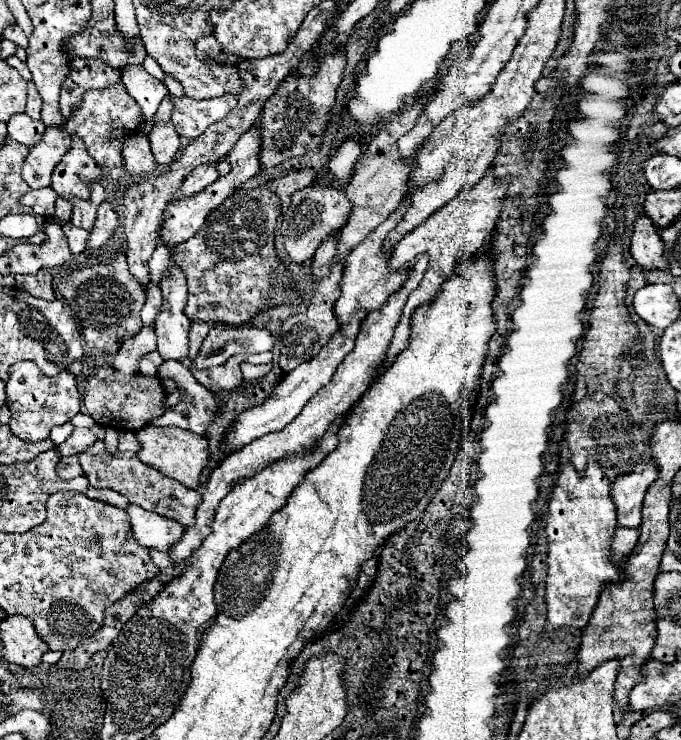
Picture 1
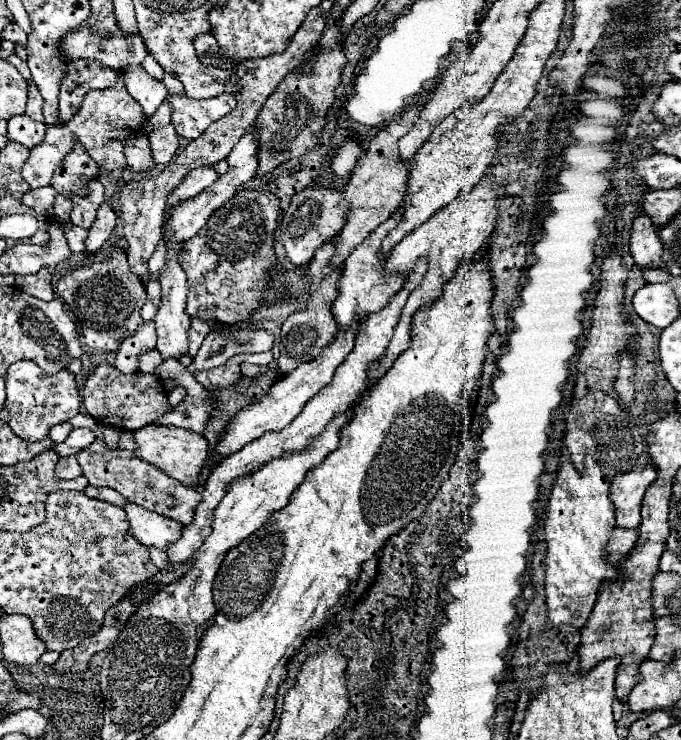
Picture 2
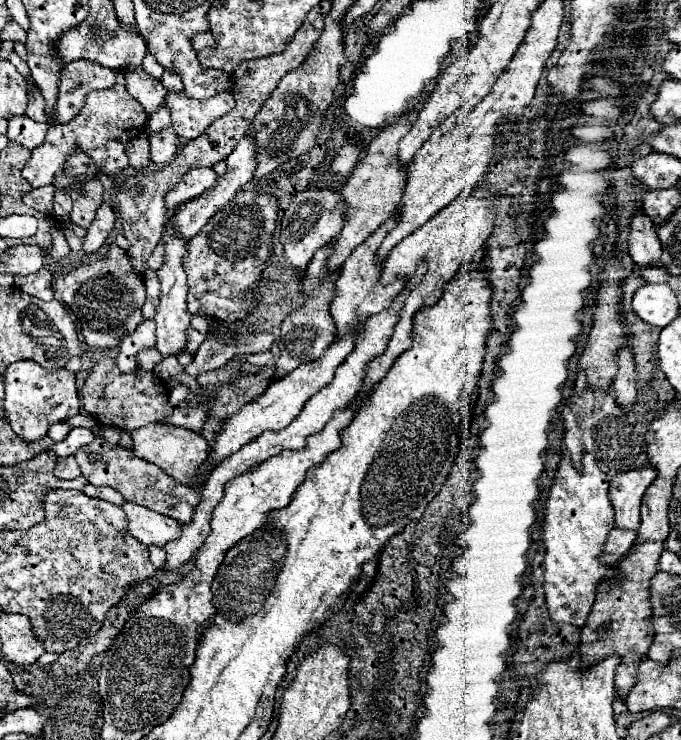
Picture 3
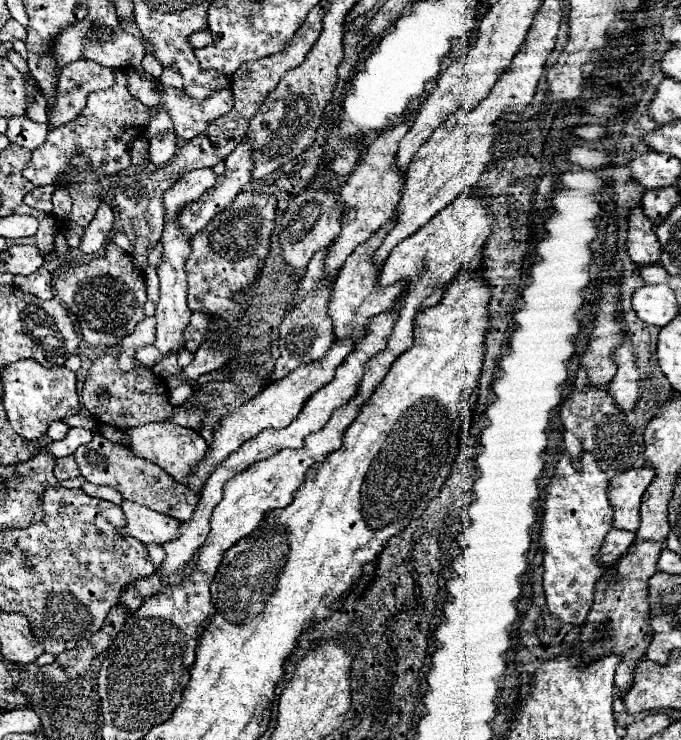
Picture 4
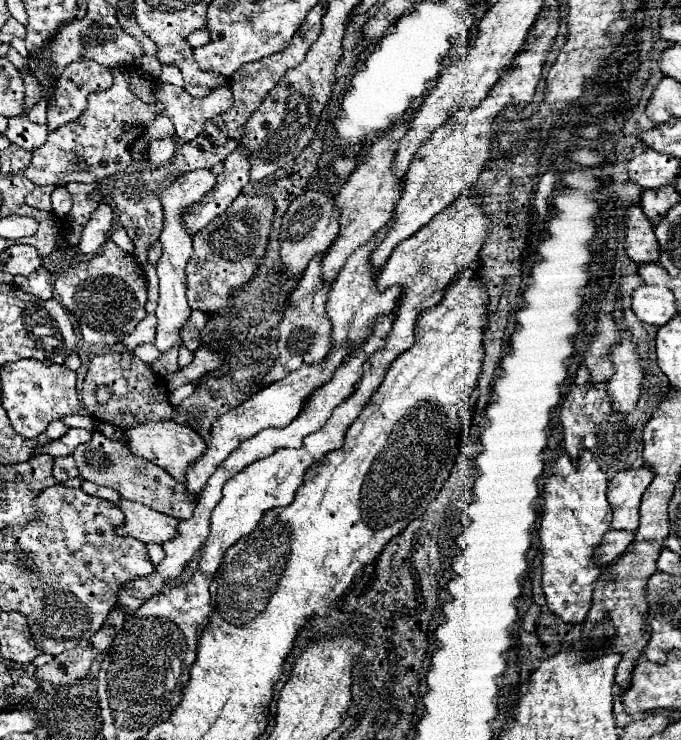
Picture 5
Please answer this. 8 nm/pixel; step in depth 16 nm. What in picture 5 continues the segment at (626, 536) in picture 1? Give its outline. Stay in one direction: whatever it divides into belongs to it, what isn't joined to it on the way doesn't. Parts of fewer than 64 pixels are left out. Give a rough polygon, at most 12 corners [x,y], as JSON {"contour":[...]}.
{"contour":[[606,532],[596,562],[614,564],[634,540],[634,532]]}

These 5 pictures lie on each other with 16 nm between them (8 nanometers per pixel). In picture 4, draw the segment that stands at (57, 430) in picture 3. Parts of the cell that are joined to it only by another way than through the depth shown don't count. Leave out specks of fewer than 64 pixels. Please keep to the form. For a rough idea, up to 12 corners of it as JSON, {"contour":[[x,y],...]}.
{"contour":[[64,422],[50,424],[46,434],[52,440],[62,440],[68,430]]}

